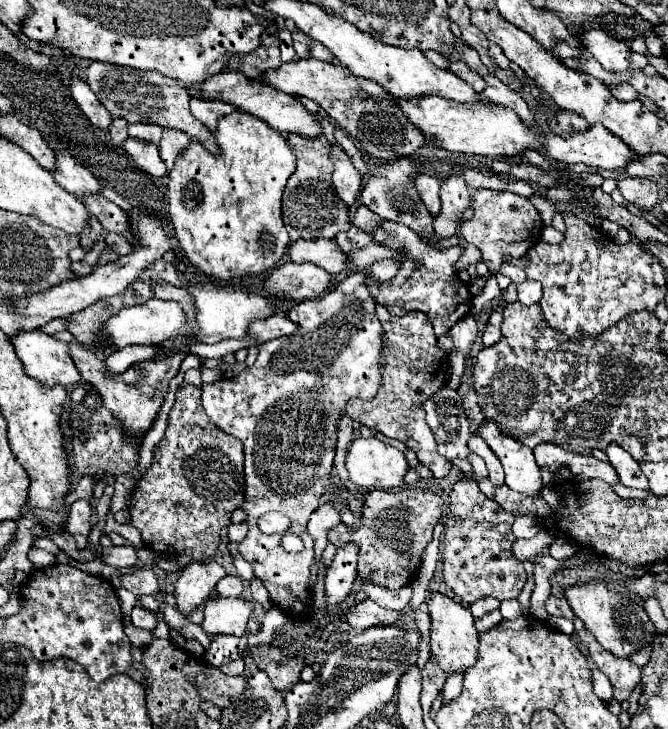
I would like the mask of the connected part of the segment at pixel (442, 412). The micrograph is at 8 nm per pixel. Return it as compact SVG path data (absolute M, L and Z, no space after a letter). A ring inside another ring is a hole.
M449 385L441 387L425 401L425 413L427 425L435 435L439 453L447 461L451 461L453 457L467 459L469 455L467 441L471 433L459 393Z

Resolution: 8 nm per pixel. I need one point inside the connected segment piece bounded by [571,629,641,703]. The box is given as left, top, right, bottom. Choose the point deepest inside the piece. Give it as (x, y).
(624, 674)

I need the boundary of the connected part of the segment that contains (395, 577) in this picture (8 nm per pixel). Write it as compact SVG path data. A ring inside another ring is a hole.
M401 489L398 491L371 491L363 505L363 525L357 531L349 531L343 523L329 531L329 541L335 547L343 547L347 541L359 543L359 577L371 579L383 587L399 589L413 579L421 553L431 541L433 529L439 521L443 509L443 499L429 489ZM407 491L415 491L409 495ZM409 541L409 543L397 543Z

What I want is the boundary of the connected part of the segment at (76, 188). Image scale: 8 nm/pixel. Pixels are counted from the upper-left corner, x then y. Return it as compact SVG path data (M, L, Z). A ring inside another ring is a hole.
M55 153L55 171L51 171L55 183L61 185L65 191L83 197L89 193L99 193L99 181L93 173L73 159L69 153Z

